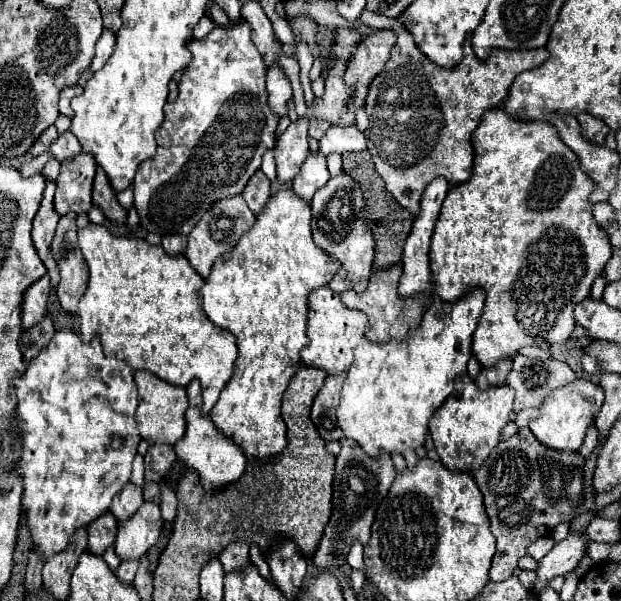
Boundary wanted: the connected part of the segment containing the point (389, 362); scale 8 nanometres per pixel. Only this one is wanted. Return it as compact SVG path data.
M473 289L455 303L433 297L419 329L413 329L401 343L371 343L363 339L345 377L337 425L345 437L355 439L369 457L379 453L405 453L425 443L427 423L439 405L453 393L455 377L467 373L471 337L483 313L485 291Z

